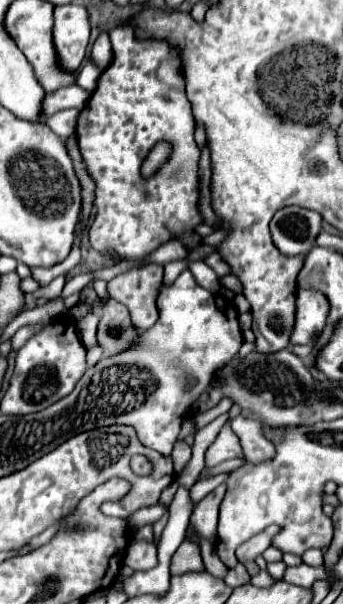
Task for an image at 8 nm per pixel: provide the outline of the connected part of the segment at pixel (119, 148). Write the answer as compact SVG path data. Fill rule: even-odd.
M131 26L109 32L113 60L99 76L97 88L77 120L79 148L95 178L97 216L89 228L95 250L113 250L121 258L143 258L173 234L201 224L197 210L199 148L193 140L195 120L185 96L181 64L163 40L137 40ZM157 142L169 142L171 154L151 178L141 176L141 164Z

